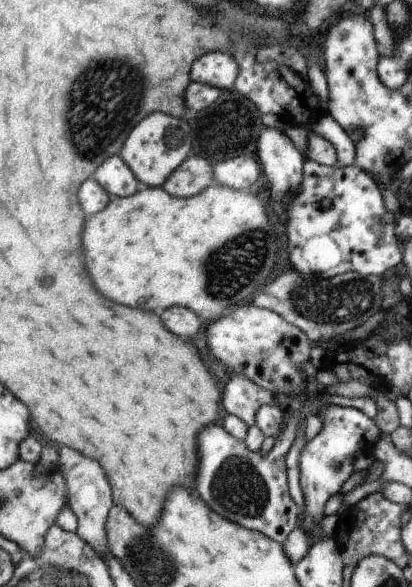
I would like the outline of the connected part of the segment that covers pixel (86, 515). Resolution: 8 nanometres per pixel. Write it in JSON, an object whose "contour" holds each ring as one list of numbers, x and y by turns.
{"contour":[[60,447,59,456,60,461,57,468,67,481,69,506,78,516,79,526,76,532,94,551,97,551,102,561,108,563,108,555,113,553,110,550,107,523,109,513,116,504,108,477,98,461,88,459,70,447]]}

